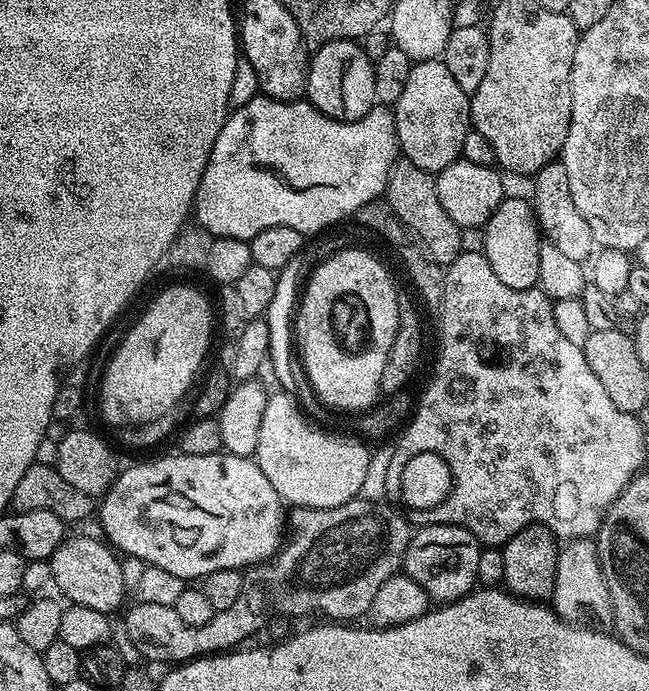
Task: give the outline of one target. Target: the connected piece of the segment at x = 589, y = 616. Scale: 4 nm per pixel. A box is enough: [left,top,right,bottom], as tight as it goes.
[550,538,612,630]

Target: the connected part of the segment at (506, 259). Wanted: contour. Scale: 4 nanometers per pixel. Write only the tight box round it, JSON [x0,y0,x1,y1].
[484,195,542,290]

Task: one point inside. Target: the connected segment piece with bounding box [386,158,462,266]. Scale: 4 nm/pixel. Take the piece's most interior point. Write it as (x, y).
(413, 194)

